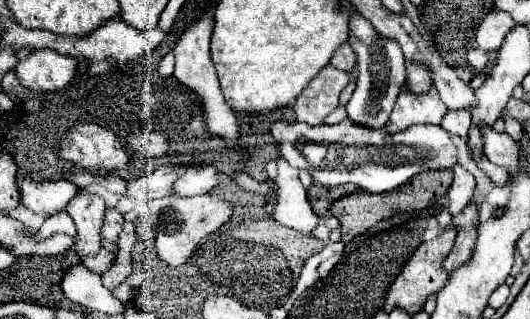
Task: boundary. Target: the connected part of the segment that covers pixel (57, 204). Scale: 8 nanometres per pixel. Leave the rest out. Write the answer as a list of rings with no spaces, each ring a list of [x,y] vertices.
[[[18,179],[20,187],[20,201],[36,213],[54,215],[62,211],[72,197],[76,197],[82,189],[70,181],[56,181],[56,183],[36,183],[32,179]]]

